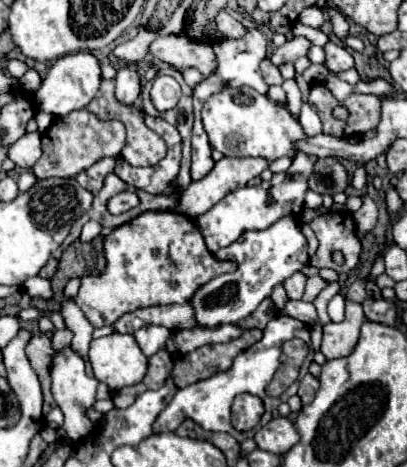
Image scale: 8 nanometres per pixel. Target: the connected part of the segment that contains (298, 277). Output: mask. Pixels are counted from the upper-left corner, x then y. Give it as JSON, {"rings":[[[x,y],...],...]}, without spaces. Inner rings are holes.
{"rings":[[[295,272],[289,280],[283,282],[285,290],[287,290],[287,296],[291,300],[301,300],[303,296],[303,290],[305,290],[305,282],[307,282],[307,276],[303,272]]]}

